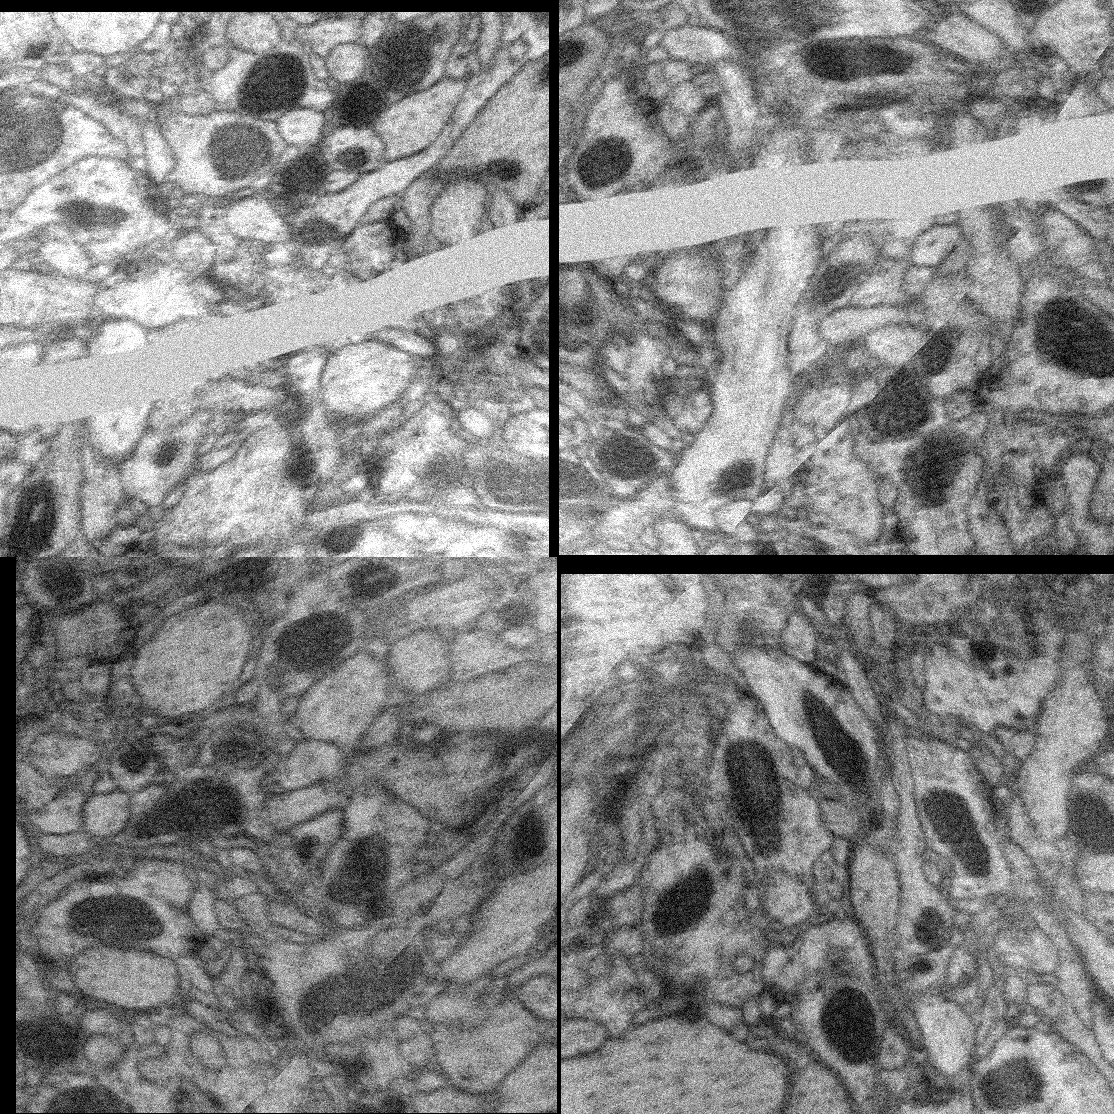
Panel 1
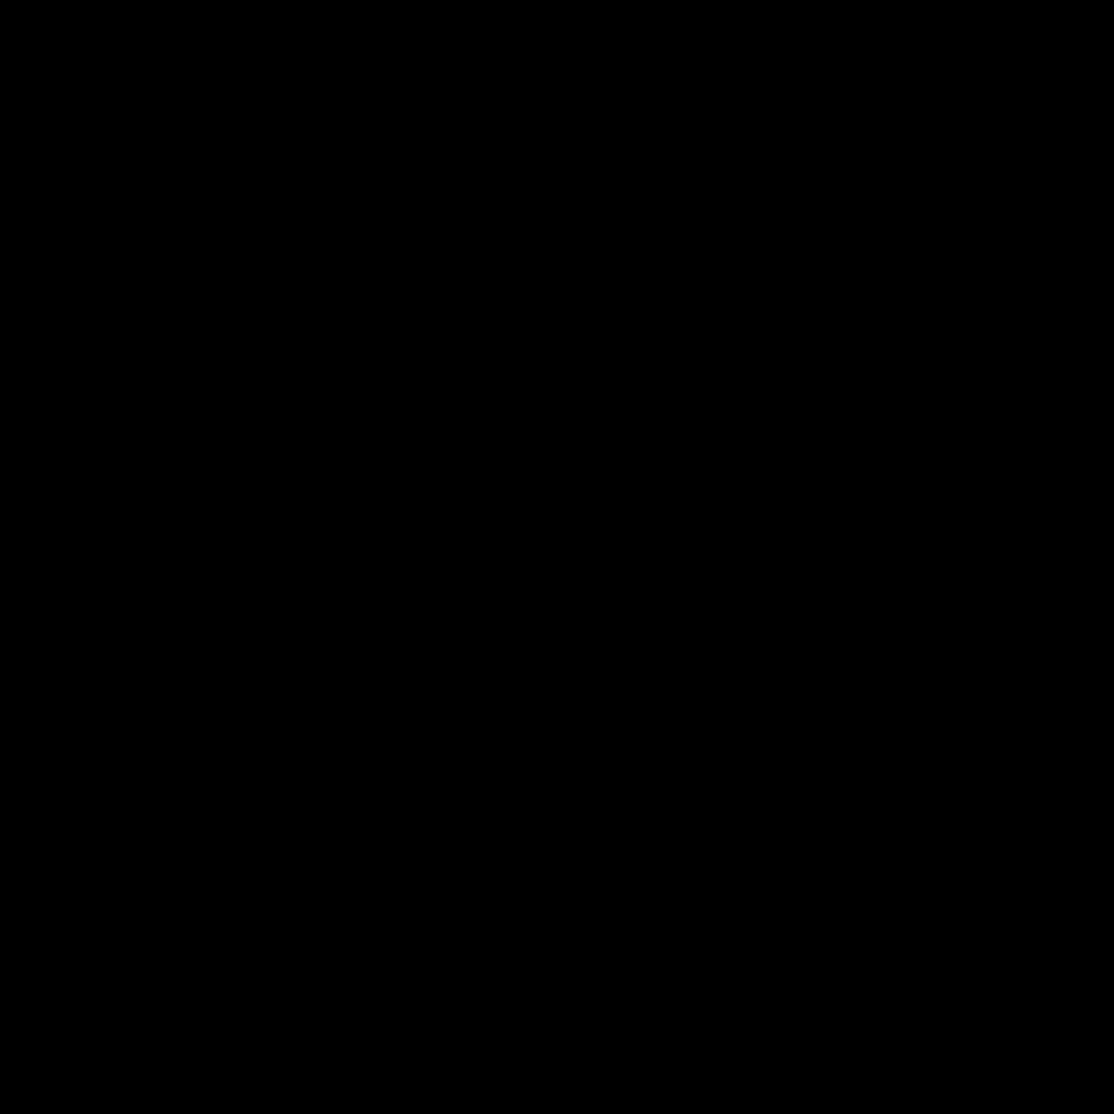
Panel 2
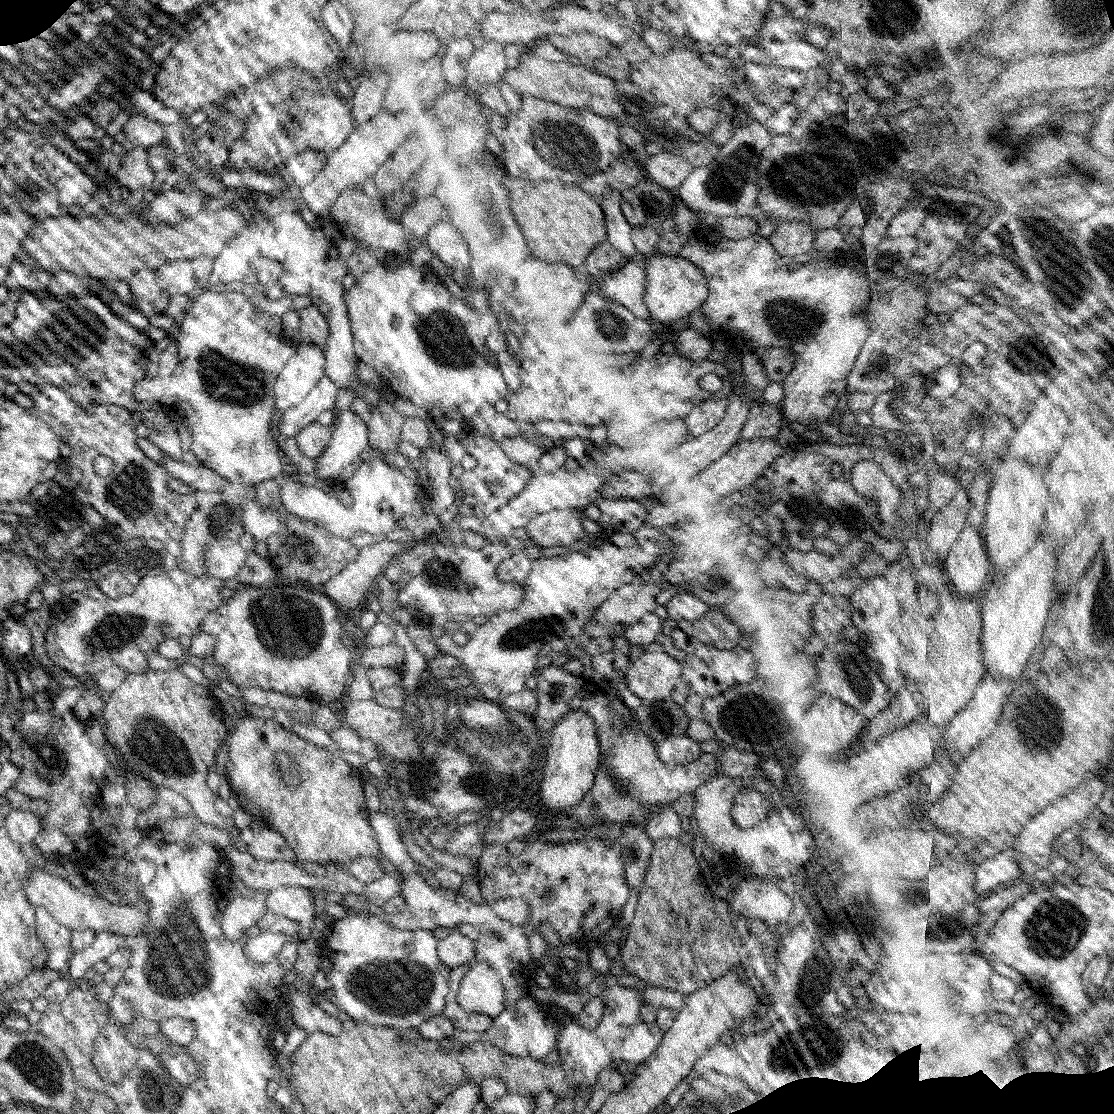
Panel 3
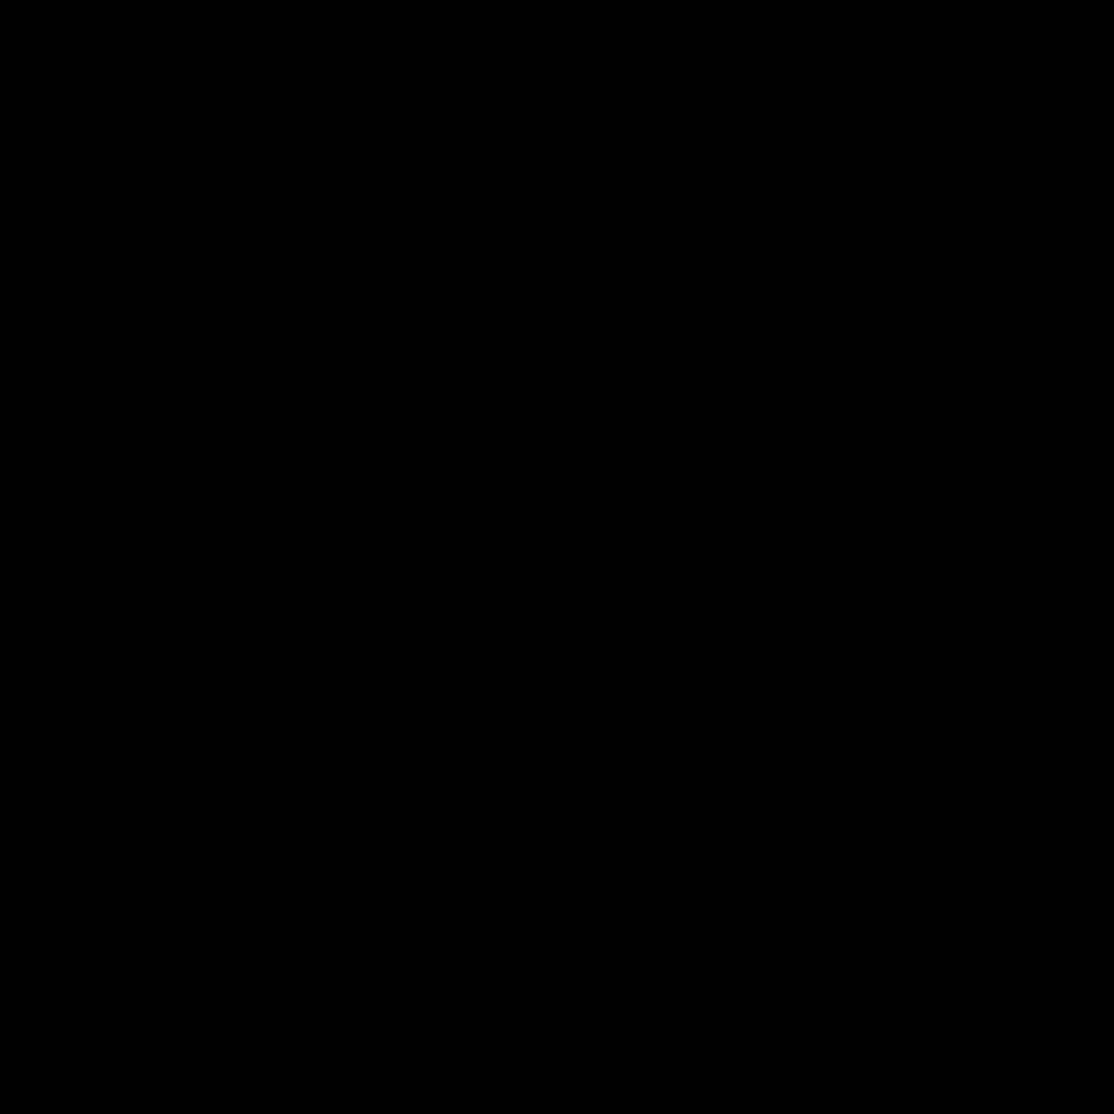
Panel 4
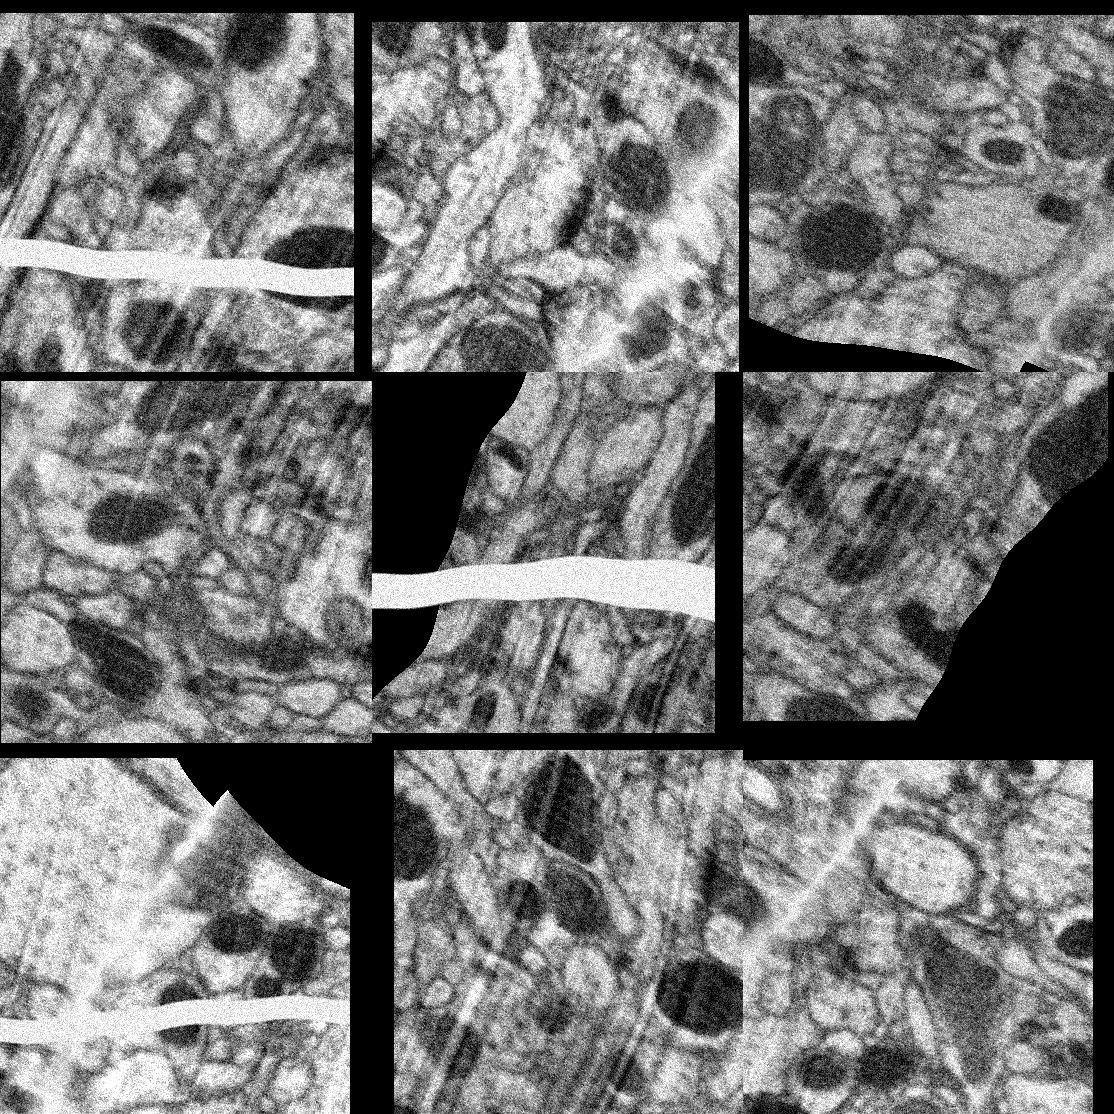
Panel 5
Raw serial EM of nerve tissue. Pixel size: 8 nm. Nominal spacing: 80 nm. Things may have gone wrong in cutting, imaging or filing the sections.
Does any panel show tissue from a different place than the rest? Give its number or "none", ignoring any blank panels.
3

